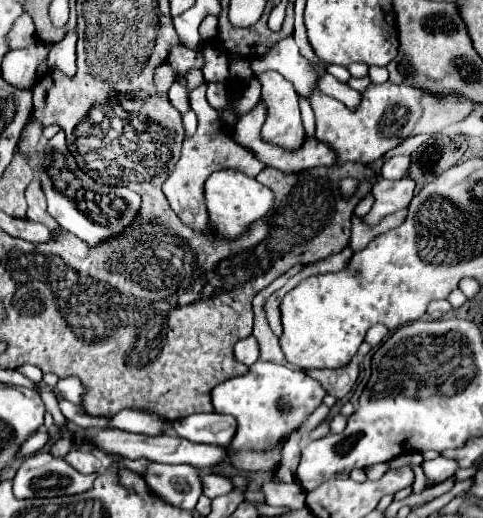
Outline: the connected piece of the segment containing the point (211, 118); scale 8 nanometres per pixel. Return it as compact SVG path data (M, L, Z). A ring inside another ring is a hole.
M206 83L190 93L190 106L198 116L198 132L192 138L186 138L182 144L182 156L174 168L174 172L164 182L164 194L176 212L176 216L188 226L198 232L206 230L206 206L204 206L204 182L206 178L222 168L242 170L248 176L256 176L266 164L262 164L252 152L244 150L236 144L230 132L218 132L218 112L208 104L206 98Z

